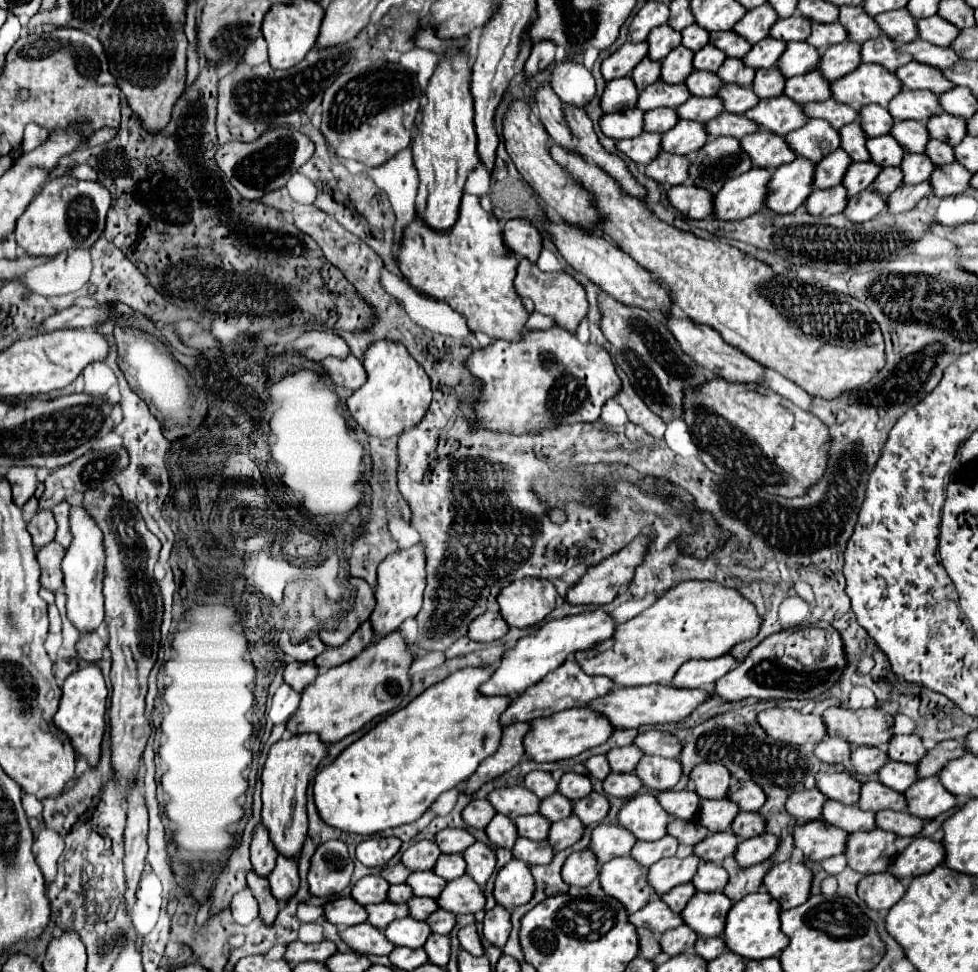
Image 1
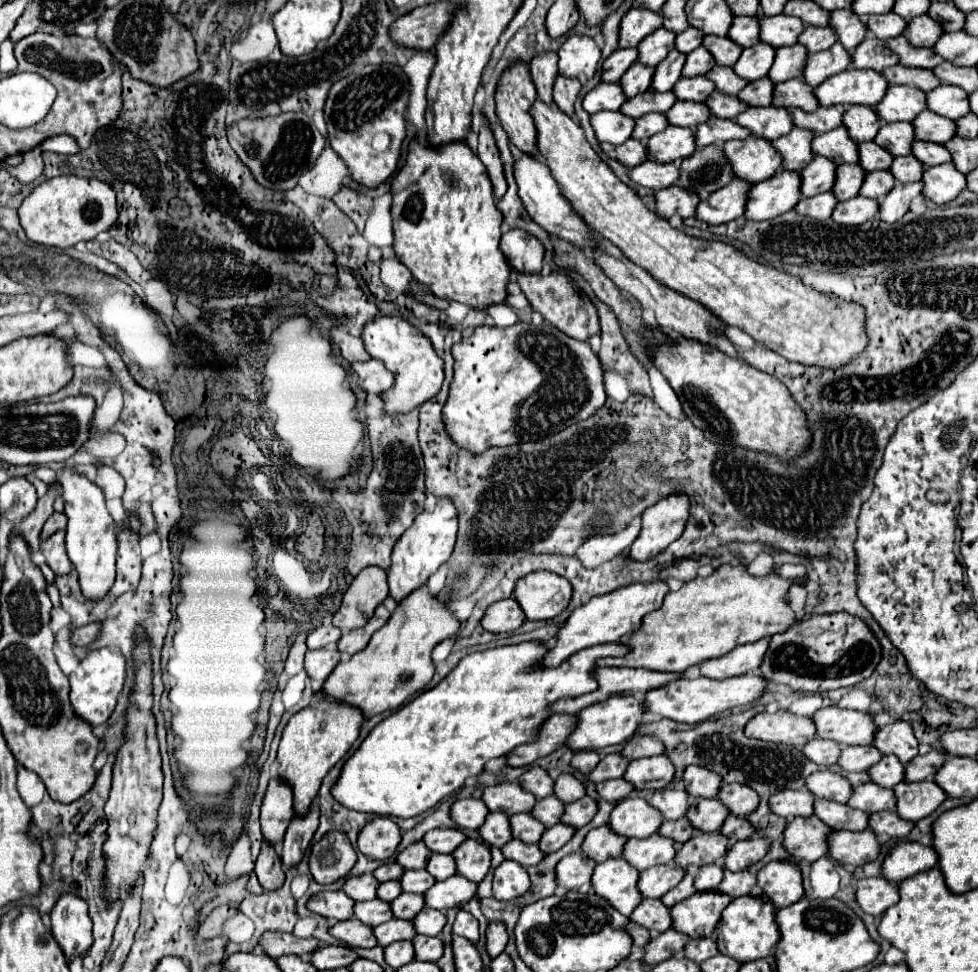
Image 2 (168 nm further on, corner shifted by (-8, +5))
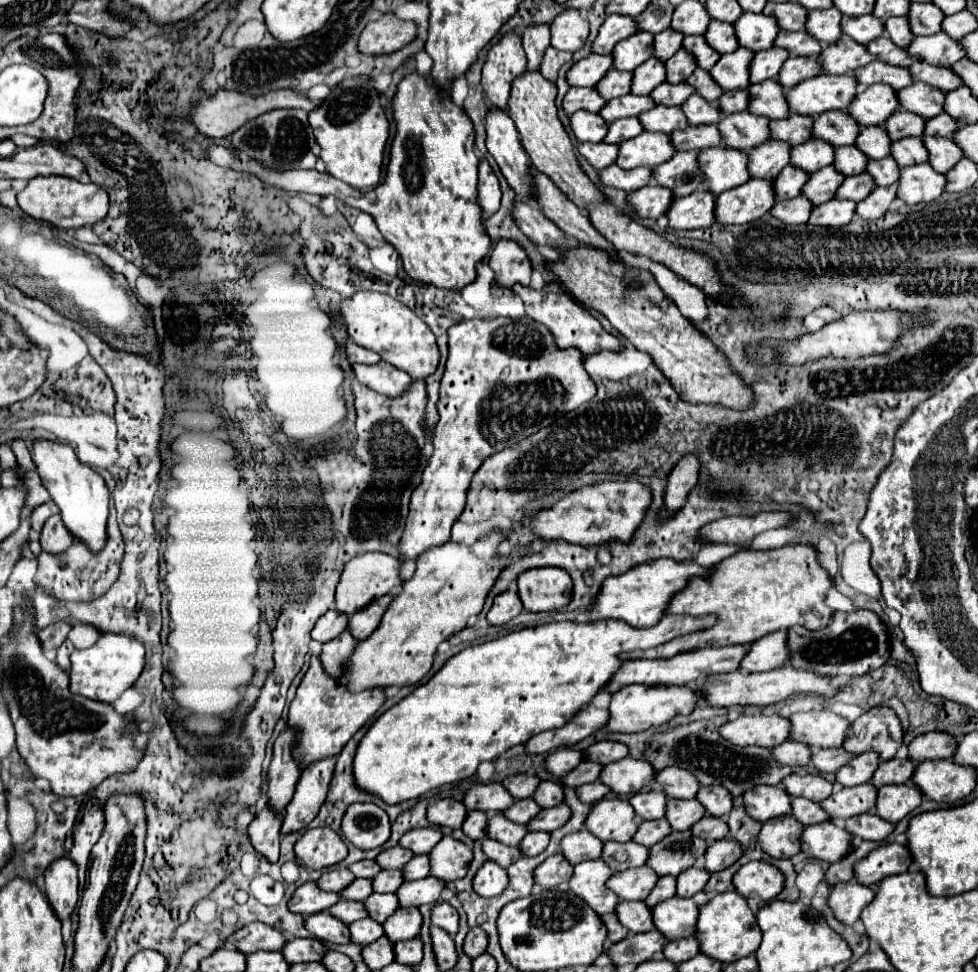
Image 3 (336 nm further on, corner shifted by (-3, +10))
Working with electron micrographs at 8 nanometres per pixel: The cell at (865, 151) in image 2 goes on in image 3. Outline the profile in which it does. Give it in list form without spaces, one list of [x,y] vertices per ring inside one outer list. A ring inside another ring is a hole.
[[[855,145],[837,147],[837,161],[833,161],[837,171],[841,171],[843,175],[865,173],[867,171],[867,163],[869,163],[869,157]]]

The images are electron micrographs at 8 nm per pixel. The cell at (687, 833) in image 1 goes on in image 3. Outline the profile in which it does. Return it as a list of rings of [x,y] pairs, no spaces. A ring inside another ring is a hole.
[[[665,817],[659,821],[643,821],[639,825],[639,833],[633,837],[633,841],[651,847],[659,839],[665,839],[669,833],[671,833],[671,827],[669,827],[669,821]]]

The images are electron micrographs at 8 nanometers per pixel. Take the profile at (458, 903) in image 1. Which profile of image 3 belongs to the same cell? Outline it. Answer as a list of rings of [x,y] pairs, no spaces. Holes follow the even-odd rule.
[[[429,875],[427,879],[419,881],[405,881],[401,885],[401,891],[397,891],[397,897],[401,907],[419,907],[425,903],[437,903],[445,885],[447,883],[443,879]]]

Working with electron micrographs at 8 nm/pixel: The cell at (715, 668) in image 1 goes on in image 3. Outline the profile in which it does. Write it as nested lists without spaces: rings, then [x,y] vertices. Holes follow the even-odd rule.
[[[779,629],[777,633],[769,633],[761,639],[757,639],[753,645],[749,643],[749,649],[745,653],[745,659],[741,659],[739,669],[745,673],[759,673],[759,671],[771,671],[785,665],[785,659],[789,657],[789,649],[785,647],[785,629]]]

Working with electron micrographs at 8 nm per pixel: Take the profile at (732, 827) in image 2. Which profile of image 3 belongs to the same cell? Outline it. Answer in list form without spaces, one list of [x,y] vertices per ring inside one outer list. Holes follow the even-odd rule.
[[[705,815],[705,819],[697,821],[693,827],[691,827],[693,835],[701,837],[701,839],[707,839],[707,841],[717,841],[717,839],[723,839],[729,835],[729,825],[723,817],[713,817],[713,815]]]

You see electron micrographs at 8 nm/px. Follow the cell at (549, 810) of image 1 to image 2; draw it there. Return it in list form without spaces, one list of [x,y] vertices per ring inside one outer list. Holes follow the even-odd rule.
[[[546,796],[542,800],[536,800],[536,804],[534,804],[530,814],[538,822],[542,822],[546,828],[550,828],[550,826],[558,824],[562,812],[564,812],[564,804],[560,800],[556,800],[556,796]]]

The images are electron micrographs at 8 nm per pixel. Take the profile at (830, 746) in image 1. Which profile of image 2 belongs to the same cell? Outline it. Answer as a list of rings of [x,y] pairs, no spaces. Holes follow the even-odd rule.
[[[814,738],[802,748],[802,754],[820,766],[830,766],[830,764],[836,764],[836,760],[840,756],[840,746],[830,740]]]

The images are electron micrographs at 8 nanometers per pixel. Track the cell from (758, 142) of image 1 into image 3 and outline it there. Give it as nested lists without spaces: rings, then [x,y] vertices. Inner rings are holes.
[[[709,147],[699,155],[701,171],[705,171],[705,185],[713,195],[735,189],[749,181],[749,155],[729,147]]]

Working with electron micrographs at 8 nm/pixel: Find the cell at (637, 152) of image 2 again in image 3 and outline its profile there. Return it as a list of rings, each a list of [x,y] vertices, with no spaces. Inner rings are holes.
[[[581,143],[579,145],[579,153],[583,157],[589,159],[591,165],[595,165],[599,171],[613,165],[619,153],[619,145],[611,145],[611,143]]]

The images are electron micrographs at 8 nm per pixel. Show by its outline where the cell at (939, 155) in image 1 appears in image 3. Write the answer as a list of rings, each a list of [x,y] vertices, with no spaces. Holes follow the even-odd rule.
[[[901,139],[893,143],[893,155],[891,155],[899,167],[909,167],[917,163],[929,161],[929,151],[923,143],[923,139]]]

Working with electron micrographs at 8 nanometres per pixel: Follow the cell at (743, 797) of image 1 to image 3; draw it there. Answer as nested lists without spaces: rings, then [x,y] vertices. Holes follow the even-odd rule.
[[[701,785],[697,799],[705,805],[709,815],[715,817],[723,817],[729,815],[729,811],[733,809],[733,797],[729,795],[729,791],[721,785]]]

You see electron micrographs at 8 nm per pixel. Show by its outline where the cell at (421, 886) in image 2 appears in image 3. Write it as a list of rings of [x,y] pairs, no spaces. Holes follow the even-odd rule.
[[[387,869],[373,877],[373,891],[377,893],[395,893],[403,885],[405,877],[399,869]]]

